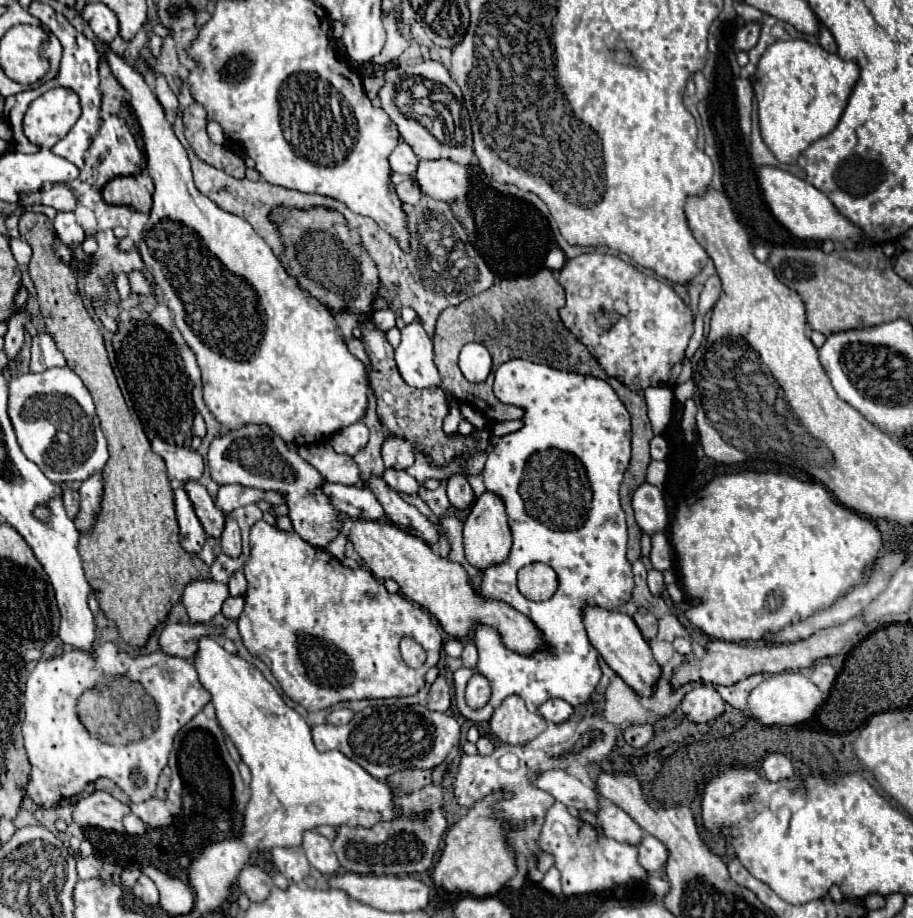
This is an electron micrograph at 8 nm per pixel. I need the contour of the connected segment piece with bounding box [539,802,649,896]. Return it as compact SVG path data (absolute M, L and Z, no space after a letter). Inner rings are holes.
M553 804L547 812L547 820L541 832L539 848L553 854L555 868L561 872L563 894L591 894L609 890L619 884L629 884L637 880L647 880L647 870L641 868L637 860L637 848L631 844L621 844L605 834L597 832L591 824L573 818L563 804Z

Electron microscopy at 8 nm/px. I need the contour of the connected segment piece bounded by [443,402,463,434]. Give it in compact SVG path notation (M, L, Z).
M461 402L459 404L455 404L453 408L451 408L451 414L445 418L445 424L443 424L443 430L447 432L447 434L453 434L453 432L457 432L457 426L459 426L459 422L463 420L463 416L461 416Z

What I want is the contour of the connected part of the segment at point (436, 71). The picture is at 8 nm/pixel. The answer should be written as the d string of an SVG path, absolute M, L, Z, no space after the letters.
M425 60L425 62L419 62L415 66L405 66L405 74L415 74L415 76L423 76L425 80L439 82L439 84L447 86L455 94L455 98L459 102L463 102L463 96L461 96L459 86L451 80L447 68L443 64L439 64L439 62L435 62L435 60Z

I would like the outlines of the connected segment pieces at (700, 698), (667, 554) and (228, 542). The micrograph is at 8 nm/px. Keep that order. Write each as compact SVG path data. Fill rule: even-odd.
M699 684L681 702L681 710L685 712L689 722L695 724L715 720L717 716L723 714L723 708L725 702L713 684Z
M655 534L655 538L651 538L653 542L653 550L651 550L651 564L655 570L665 572L673 568L673 554L671 554L671 542L665 534Z
M227 520L225 524L223 536L221 536L221 548L231 558L241 556L241 534L239 534L239 526L235 526L235 520Z

